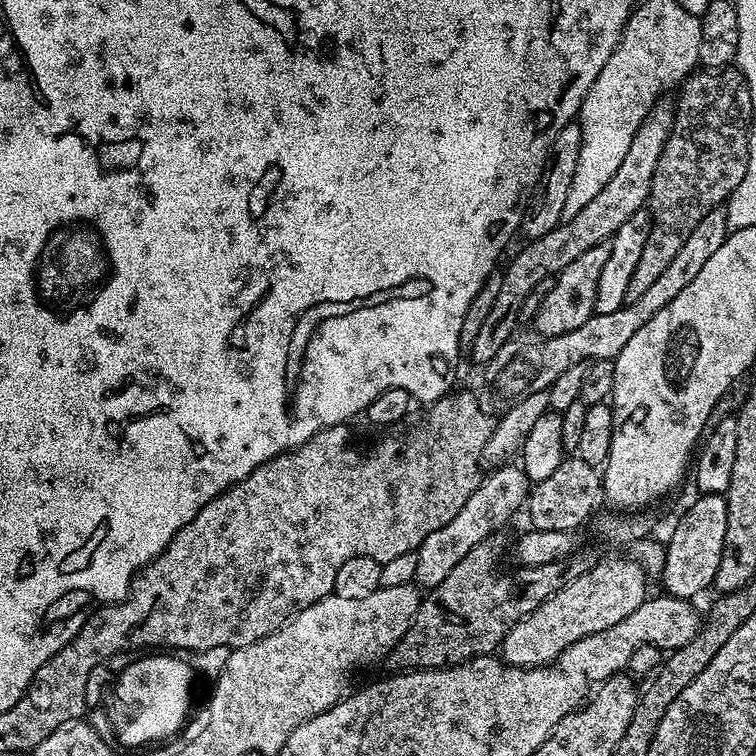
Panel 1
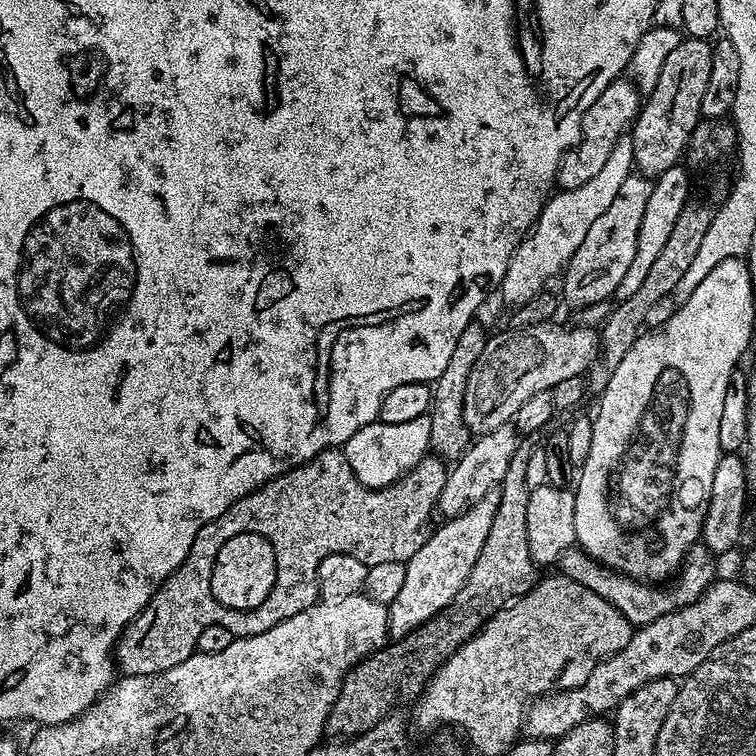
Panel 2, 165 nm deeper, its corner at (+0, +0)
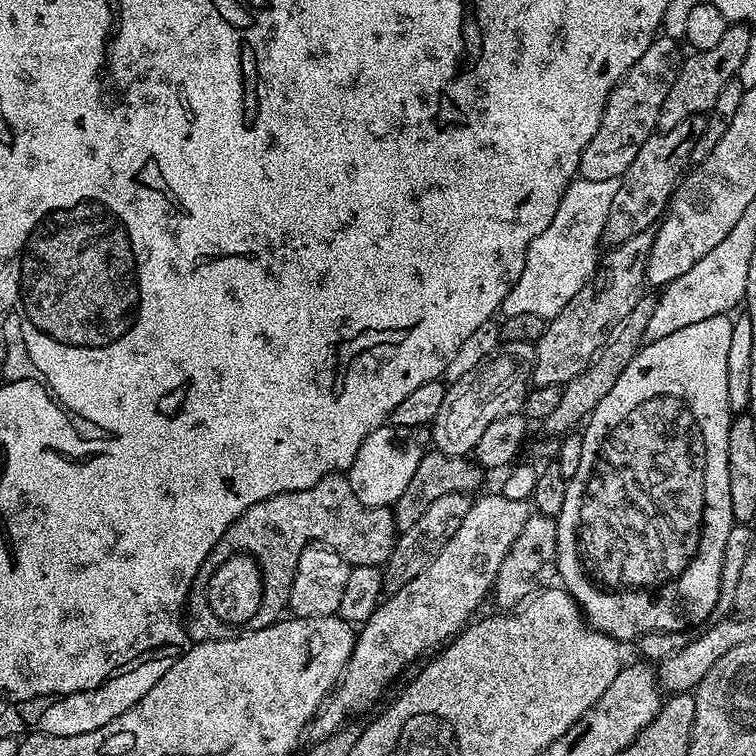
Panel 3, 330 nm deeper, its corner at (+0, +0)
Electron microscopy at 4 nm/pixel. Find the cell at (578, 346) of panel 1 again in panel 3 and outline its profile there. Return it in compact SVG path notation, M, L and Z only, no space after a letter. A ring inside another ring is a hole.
M510 340L501 345L497 352L490 353L481 364L474 365L469 372L462 373L453 384L447 385L446 394L442 398L442 410L438 410L430 425L432 440L436 443L433 444L435 451L445 452L447 456L467 457L474 452L478 440L492 422L497 421L498 418L505 418L506 415L519 413L523 409L524 400L530 391L535 347L526 340Z

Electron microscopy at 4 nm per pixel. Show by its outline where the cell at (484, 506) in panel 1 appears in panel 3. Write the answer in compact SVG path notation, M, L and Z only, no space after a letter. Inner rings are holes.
M502 494L479 496L473 499L470 514L462 518L462 526L454 530L454 538L450 538L450 542L442 546L438 558L434 558L434 562L430 562L430 566L426 566L426 570L418 574L418 578L410 578L406 586L402 586L387 598L381 599L374 614L370 614L367 622L356 632L356 645L346 662L343 674L340 675L340 683L333 688L332 695L324 701L323 708L317 712L316 717L306 729L309 741L325 740L327 736L333 736L349 722L355 721L352 720L355 716L370 711L383 698L384 691L391 686L395 676L402 675L415 660L423 661L429 653L447 644L453 636L459 636L473 619L472 611L487 596L489 599L498 570L510 546L514 546L514 538L518 538L518 534L522 532L522 526L528 521L530 504L526 500L511 500Z

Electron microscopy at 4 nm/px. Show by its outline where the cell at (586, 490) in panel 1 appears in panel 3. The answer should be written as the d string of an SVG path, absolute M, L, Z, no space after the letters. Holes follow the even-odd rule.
M539 514L529 515L528 521L522 526L518 538L514 538L514 546L506 554L502 566L496 575L494 585L494 600L496 596L497 609L515 610L525 603L537 590L551 585L557 579L556 575L556 522L553 517Z

